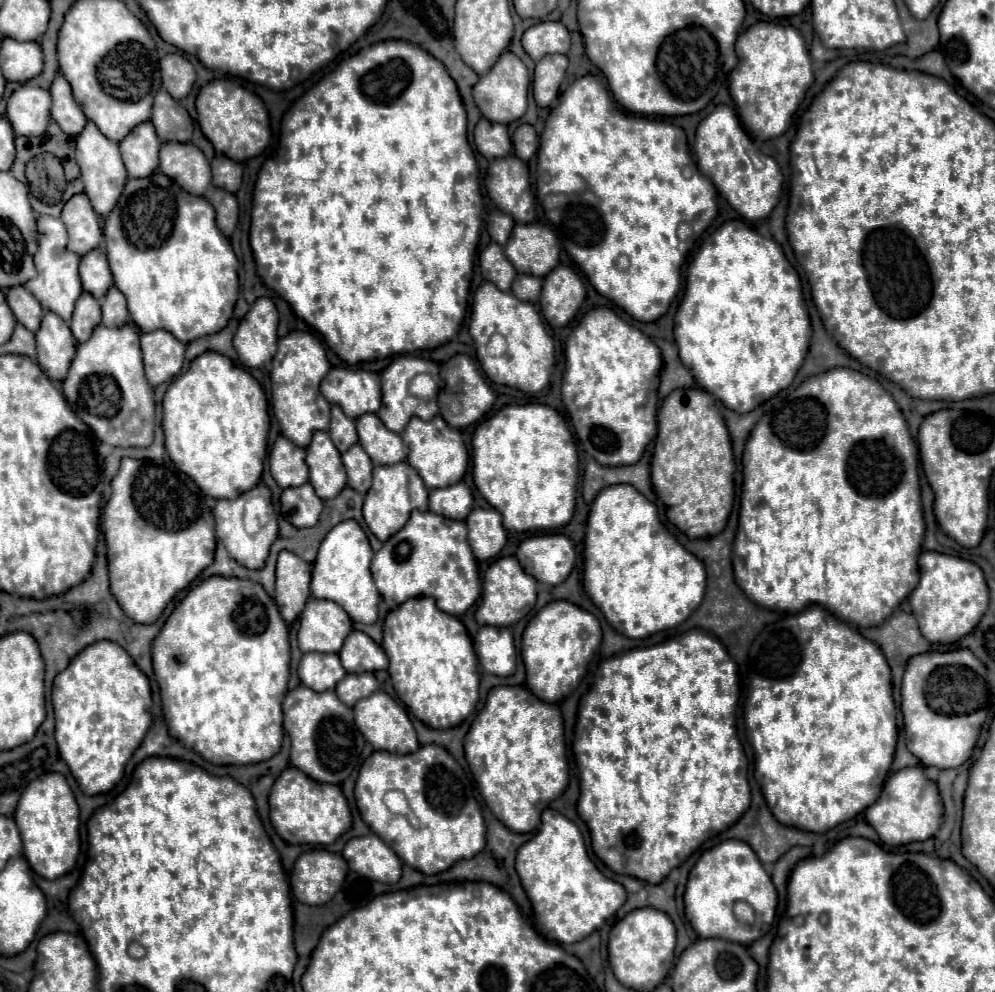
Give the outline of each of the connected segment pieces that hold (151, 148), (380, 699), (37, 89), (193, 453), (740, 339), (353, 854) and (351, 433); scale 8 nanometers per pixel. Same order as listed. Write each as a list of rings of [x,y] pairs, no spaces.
[[[151,122],[137,124],[137,128],[133,128],[133,132],[119,142],[119,148],[129,178],[145,178],[157,170],[161,140],[157,138]]]
[[[377,690],[377,692],[373,692],[373,696],[359,700],[353,706],[353,712],[355,712],[355,724],[357,724],[359,732],[365,736],[365,740],[375,750],[385,750],[385,752],[393,752],[393,754],[409,754],[419,748],[415,728],[407,716],[405,708],[399,706],[387,692]]]
[[[23,84],[7,100],[7,120],[15,136],[41,136],[49,122],[51,96],[37,84]]]
[[[203,352],[191,362],[185,374],[169,384],[163,398],[163,432],[169,458],[201,488],[203,494],[211,498],[237,498],[257,486],[263,472],[269,432],[267,398],[259,382],[249,372],[235,366],[227,356]]]
[[[731,220],[717,228],[705,238],[689,264],[685,294],[675,314],[673,336],[679,348],[679,360],[697,384],[737,414],[751,412],[751,408],[787,388],[807,356],[811,322],[803,306],[797,270],[787,262],[781,246],[745,226],[741,220]]]
[[[377,834],[351,838],[343,848],[343,858],[363,878],[385,884],[395,884],[401,878],[401,860]]]
[[[331,406],[331,426],[329,426],[329,436],[333,444],[337,446],[339,452],[345,452],[349,446],[357,442],[357,432],[355,432],[355,420],[347,418],[341,408]]]

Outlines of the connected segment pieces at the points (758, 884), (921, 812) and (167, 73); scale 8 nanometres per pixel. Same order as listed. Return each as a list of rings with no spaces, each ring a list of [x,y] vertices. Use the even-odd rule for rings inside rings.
[[[727,840],[715,848],[705,850],[697,860],[697,864],[691,868],[683,902],[685,902],[685,916],[691,922],[693,930],[699,934],[699,938],[733,940],[749,946],[753,940],[761,938],[769,930],[775,918],[777,892],[751,846],[745,842]],[[739,900],[751,904],[751,908],[755,910],[753,926],[743,926],[735,918],[733,904]]]
[[[921,766],[893,772],[887,778],[877,802],[865,810],[865,820],[877,830],[879,838],[891,846],[931,838],[941,824],[941,816],[943,816],[943,806],[941,806],[939,790],[935,782],[925,778]]]
[[[167,54],[159,62],[163,90],[167,90],[175,100],[181,100],[189,94],[195,82],[193,64],[183,54]]]

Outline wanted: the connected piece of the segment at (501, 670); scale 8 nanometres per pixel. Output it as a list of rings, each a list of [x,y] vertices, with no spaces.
[[[481,626],[475,640],[479,666],[495,676],[511,676],[515,672],[515,644],[509,628]]]

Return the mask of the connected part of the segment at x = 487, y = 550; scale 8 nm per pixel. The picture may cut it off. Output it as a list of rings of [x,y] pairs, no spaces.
[[[475,508],[465,520],[469,530],[469,546],[477,560],[489,560],[501,552],[507,534],[501,524],[501,514],[493,508]]]

